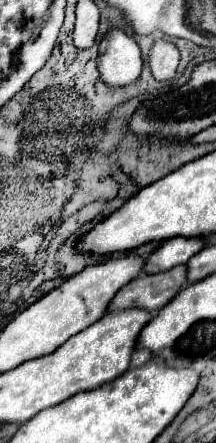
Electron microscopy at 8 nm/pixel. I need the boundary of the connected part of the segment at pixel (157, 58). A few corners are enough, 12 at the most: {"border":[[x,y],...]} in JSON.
{"border":[[156,41],[150,69],[156,81],[172,81],[180,63],[174,43]]}

